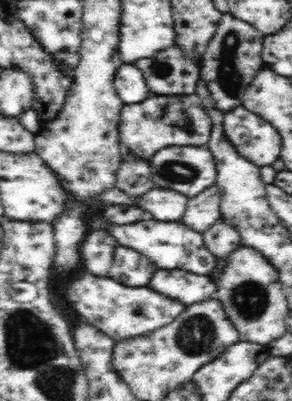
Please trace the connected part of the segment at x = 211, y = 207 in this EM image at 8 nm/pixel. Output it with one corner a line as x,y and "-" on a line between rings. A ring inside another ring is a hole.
216,184
188,200
182,222
191,230
205,233
217,220
220,220
220,190

